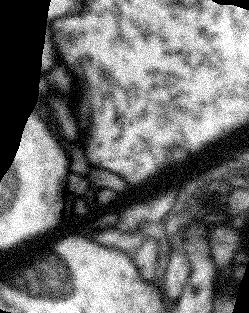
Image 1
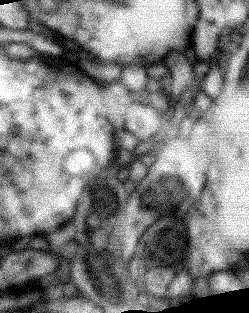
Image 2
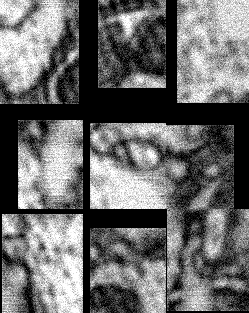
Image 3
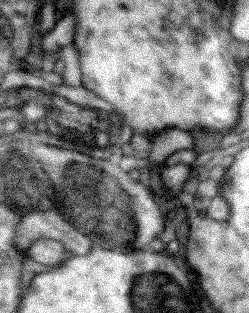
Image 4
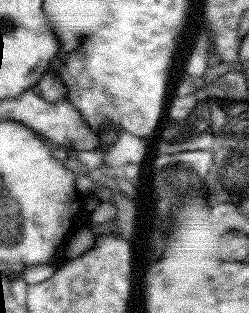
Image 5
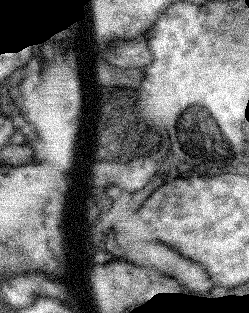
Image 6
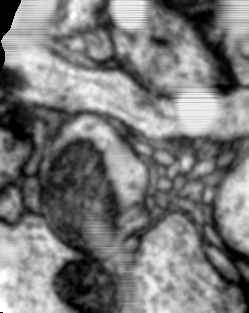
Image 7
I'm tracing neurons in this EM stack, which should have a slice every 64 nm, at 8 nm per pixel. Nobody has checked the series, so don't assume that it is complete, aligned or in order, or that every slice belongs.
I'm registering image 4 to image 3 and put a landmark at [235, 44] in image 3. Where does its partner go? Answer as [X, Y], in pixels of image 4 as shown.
[119, 55]

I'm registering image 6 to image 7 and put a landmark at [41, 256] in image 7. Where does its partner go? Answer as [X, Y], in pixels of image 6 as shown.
[174, 87]

